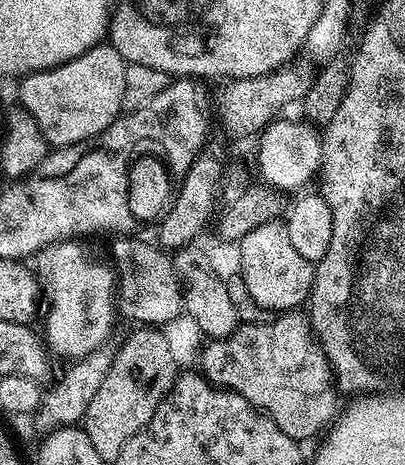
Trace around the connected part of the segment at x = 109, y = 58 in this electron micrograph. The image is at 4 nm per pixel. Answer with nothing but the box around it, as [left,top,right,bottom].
[18,43,128,146]

